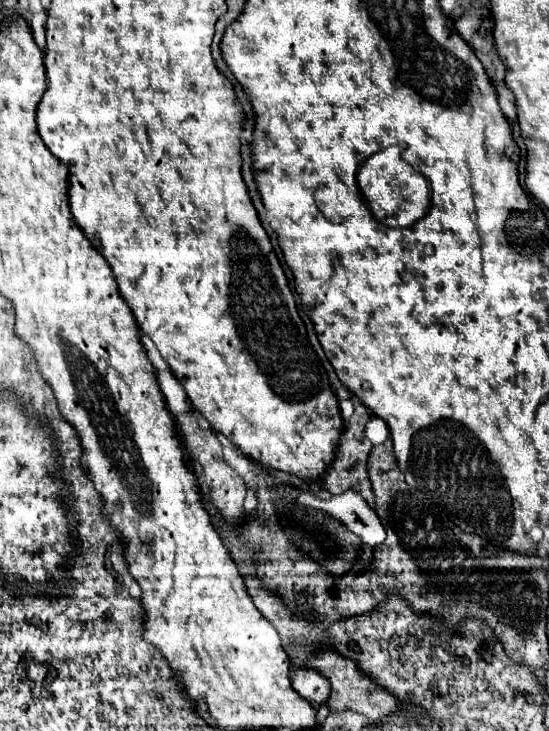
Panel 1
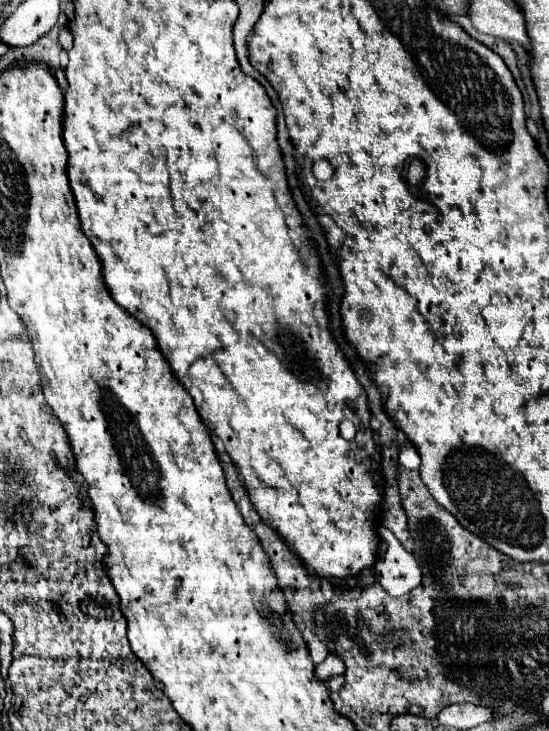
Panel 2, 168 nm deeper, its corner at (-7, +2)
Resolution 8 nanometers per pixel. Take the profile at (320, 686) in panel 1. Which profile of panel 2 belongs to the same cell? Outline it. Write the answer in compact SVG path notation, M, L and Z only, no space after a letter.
M328 654L326 660L316 666L316 676L322 678L322 680L326 680L326 678L330 678L330 676L344 674L344 670L346 670L346 666L344 666L342 658L338 658L336 654Z

